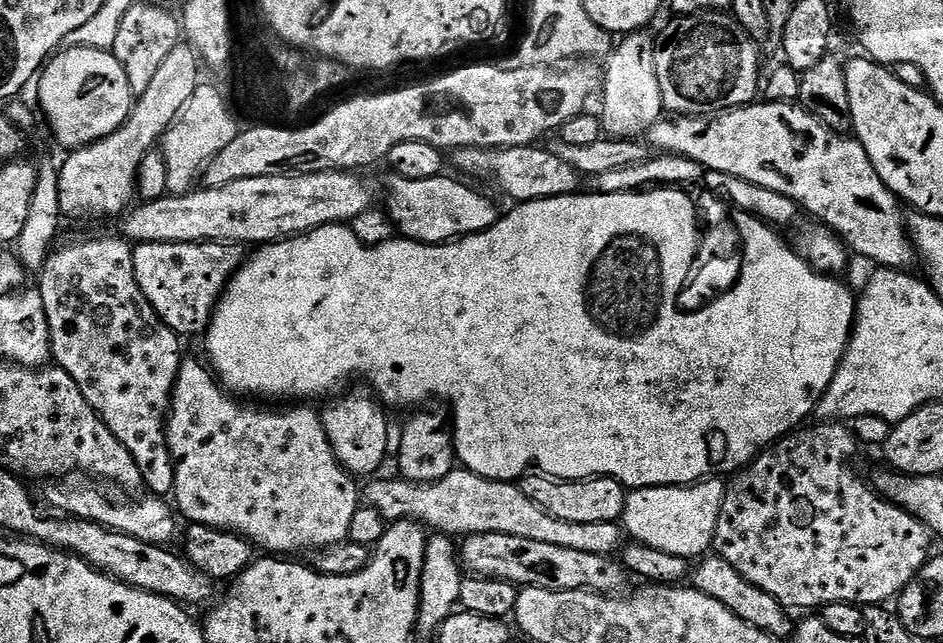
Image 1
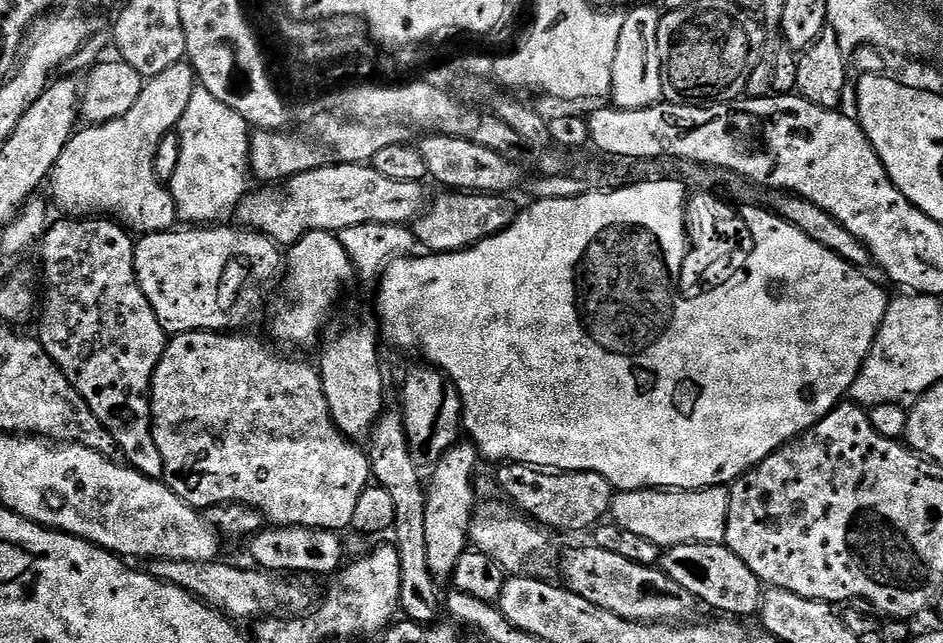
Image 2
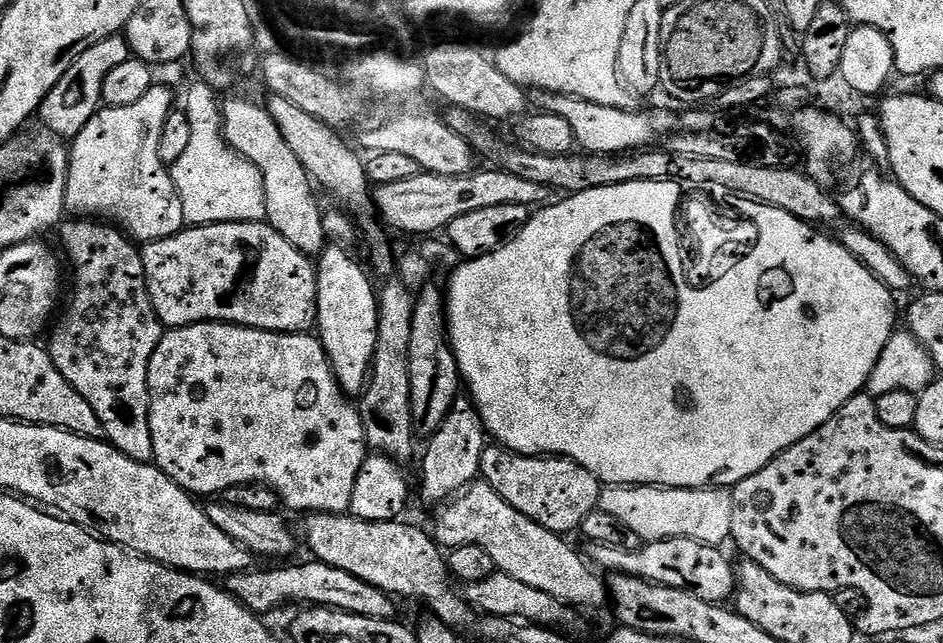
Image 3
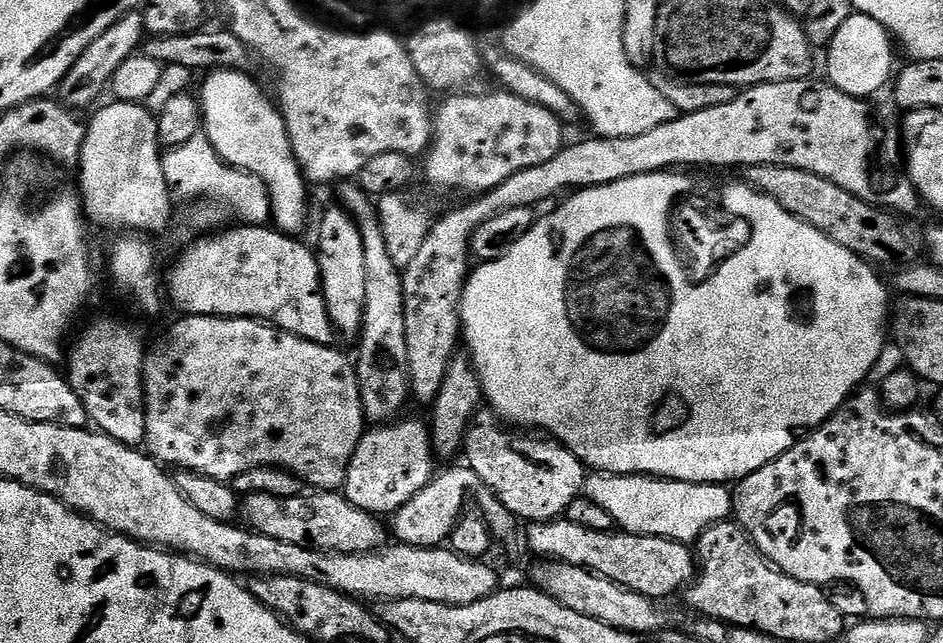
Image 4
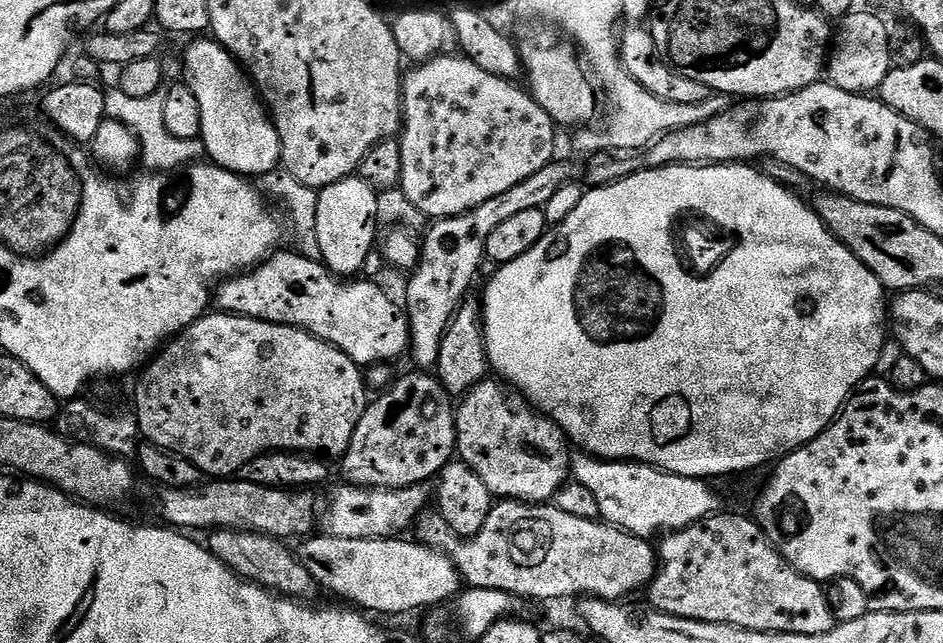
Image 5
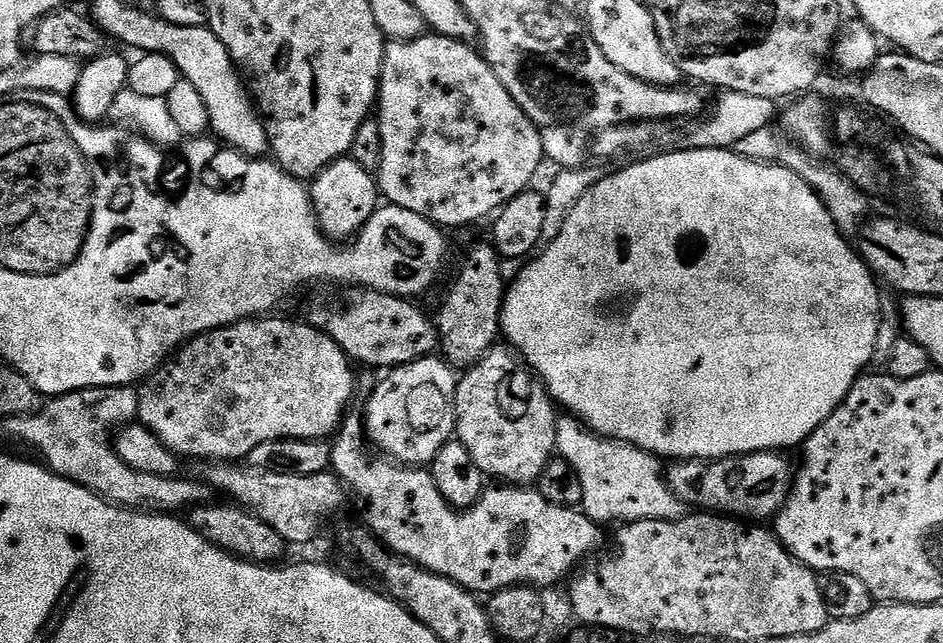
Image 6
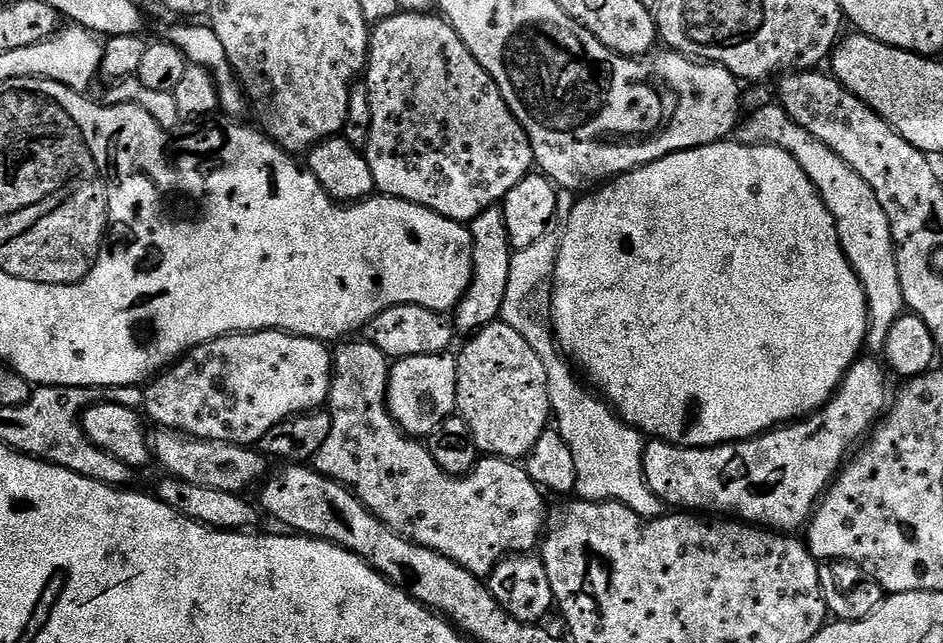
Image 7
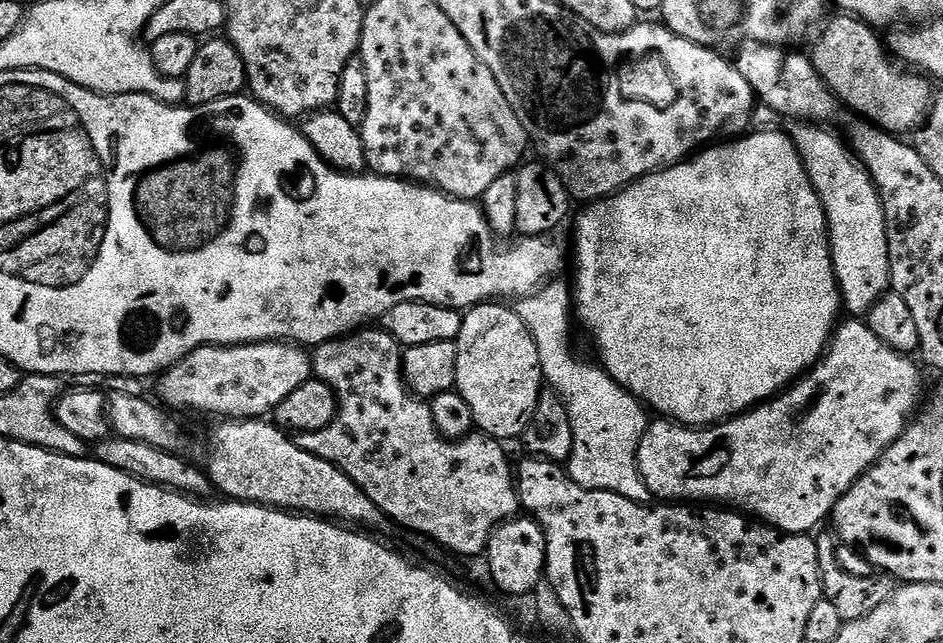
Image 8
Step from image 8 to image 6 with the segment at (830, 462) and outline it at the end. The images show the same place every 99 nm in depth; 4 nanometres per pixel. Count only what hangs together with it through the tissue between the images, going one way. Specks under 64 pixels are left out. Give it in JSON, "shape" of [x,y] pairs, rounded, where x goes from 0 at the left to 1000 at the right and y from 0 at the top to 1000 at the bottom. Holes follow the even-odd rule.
{"shape":[[[796,703],[790,709],[771,709],[768,715],[752,715],[750,719],[745,715],[727,715],[724,719],[717,719],[707,729],[706,739],[708,743],[708,754],[715,762],[715,768],[721,778],[724,778],[726,785],[733,787],[738,793],[750,793],[756,799],[771,799],[777,806],[788,806],[793,812],[810,812],[810,807],[822,804],[823,798],[831,788],[834,774],[836,773],[836,762],[840,757],[842,745],[842,728],[836,723],[835,708],[828,706],[827,703]]]}

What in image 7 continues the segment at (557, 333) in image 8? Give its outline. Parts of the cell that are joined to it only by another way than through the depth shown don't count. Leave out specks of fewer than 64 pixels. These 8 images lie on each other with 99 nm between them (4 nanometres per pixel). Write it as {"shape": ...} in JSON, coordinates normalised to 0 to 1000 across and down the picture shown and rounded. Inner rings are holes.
{"shape":[[[586,351],[581,355],[580,364],[571,378],[544,393],[541,439],[537,439],[537,463],[532,470],[530,498],[545,507],[545,513],[549,513],[549,519],[562,532],[566,551],[571,551],[579,569],[584,652],[589,670],[594,673],[600,694],[604,694],[604,706],[609,706],[609,726],[613,734],[610,770],[616,778],[652,778],[684,806],[703,802],[706,785],[689,762],[683,742],[684,680],[677,667],[663,659],[631,608],[626,607],[625,599],[596,552],[582,499],[573,493],[573,467],[568,459],[576,448],[578,453],[590,428],[590,401],[594,392],[596,367],[597,356]]]}

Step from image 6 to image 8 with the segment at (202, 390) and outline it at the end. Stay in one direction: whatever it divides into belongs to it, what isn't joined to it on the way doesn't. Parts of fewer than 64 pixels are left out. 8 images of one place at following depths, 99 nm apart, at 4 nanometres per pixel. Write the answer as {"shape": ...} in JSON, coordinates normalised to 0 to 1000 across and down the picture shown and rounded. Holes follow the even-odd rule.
{"shape":[[[281,532],[279,535],[251,535],[249,538],[222,538],[218,541],[211,541],[206,544],[199,554],[193,555],[183,572],[178,574],[169,586],[165,610],[169,627],[175,636],[188,635],[191,641],[209,641],[212,647],[230,647],[228,652],[233,656],[241,656],[244,653],[270,653],[273,650],[283,649],[285,644],[292,642],[293,633],[296,631],[303,619],[308,619],[308,613],[312,613],[318,600],[324,593],[332,589],[332,561],[329,558],[328,549],[321,540],[309,538],[303,532]]]}

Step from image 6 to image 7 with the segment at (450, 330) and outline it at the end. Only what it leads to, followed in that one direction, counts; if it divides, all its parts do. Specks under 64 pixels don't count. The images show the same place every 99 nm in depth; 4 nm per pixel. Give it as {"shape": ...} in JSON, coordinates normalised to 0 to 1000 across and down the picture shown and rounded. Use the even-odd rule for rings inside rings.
{"shape":[[[529,322],[516,323],[498,345],[501,356],[501,437],[494,457],[481,481],[485,518],[504,519],[530,498],[532,470],[537,463],[537,439],[541,439],[541,407],[545,387],[537,364],[537,345]]]}

